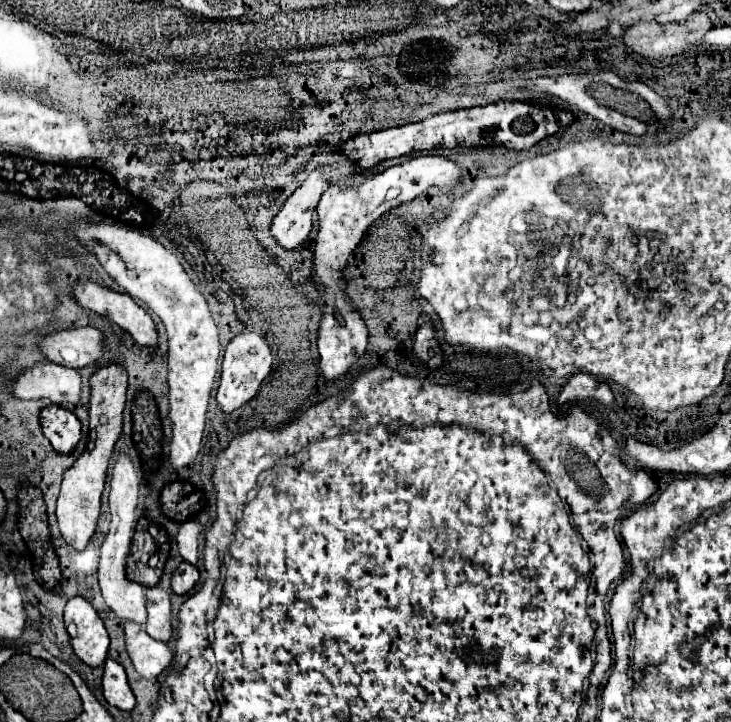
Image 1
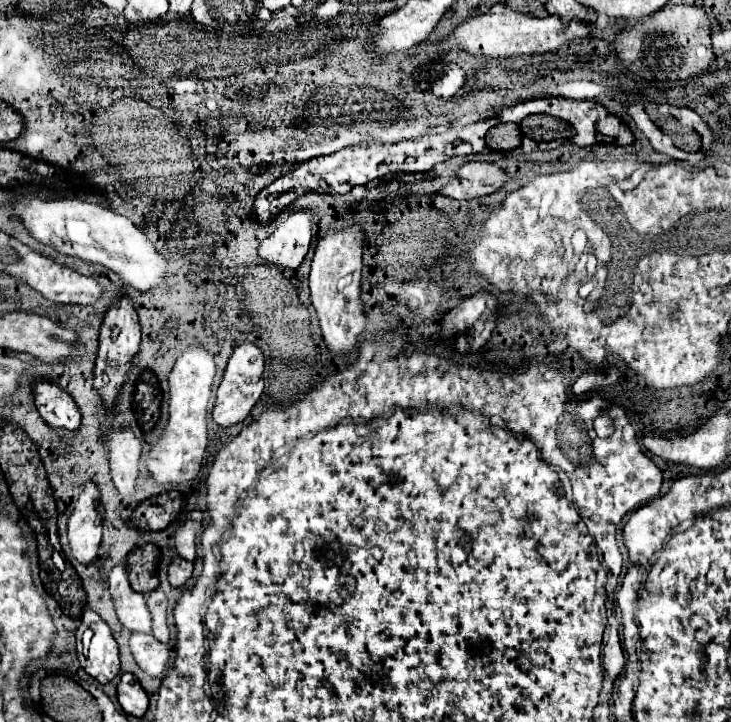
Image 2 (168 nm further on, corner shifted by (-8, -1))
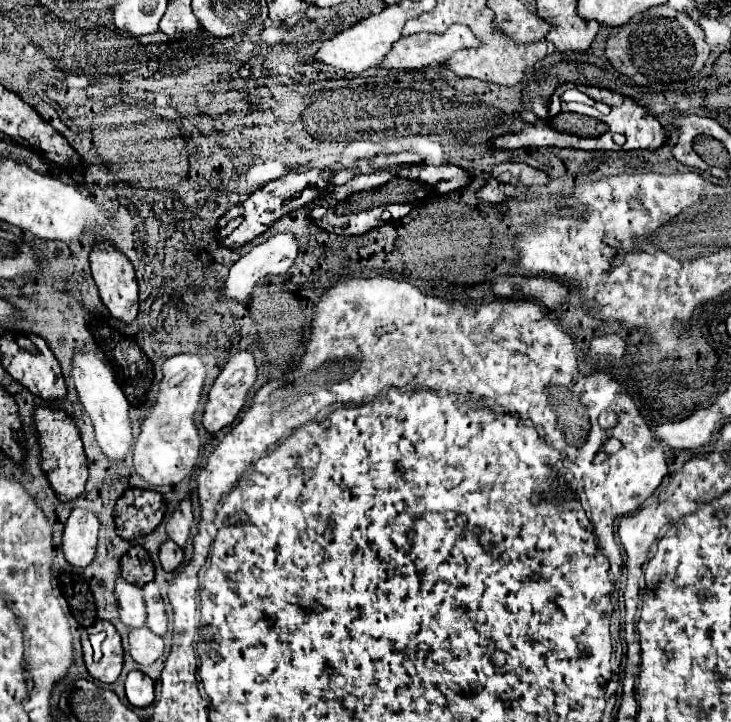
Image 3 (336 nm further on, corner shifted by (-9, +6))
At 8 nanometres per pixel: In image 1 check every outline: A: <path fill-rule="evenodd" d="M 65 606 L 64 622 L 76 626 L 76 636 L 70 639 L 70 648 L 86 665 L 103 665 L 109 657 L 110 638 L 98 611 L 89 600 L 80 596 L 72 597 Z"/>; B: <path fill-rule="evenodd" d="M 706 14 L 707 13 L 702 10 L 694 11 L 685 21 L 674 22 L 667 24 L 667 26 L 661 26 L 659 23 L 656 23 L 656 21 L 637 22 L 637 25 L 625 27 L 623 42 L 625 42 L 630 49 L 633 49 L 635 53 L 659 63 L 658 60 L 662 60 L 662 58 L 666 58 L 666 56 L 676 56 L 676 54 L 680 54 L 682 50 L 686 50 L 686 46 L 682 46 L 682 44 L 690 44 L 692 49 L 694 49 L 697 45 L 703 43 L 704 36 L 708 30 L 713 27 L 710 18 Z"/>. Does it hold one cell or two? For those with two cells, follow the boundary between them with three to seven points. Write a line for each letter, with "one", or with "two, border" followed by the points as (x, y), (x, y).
A: one
B: one

